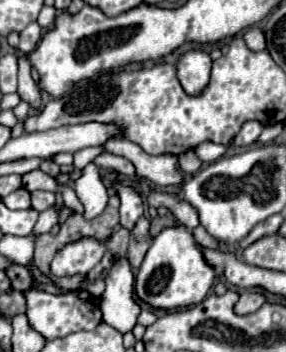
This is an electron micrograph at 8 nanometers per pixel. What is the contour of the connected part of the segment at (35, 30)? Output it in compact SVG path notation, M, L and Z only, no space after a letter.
M29 23L23 31L21 31L21 41L19 41L19 49L25 53L31 53L35 49L35 45L41 39L41 27L39 23Z

